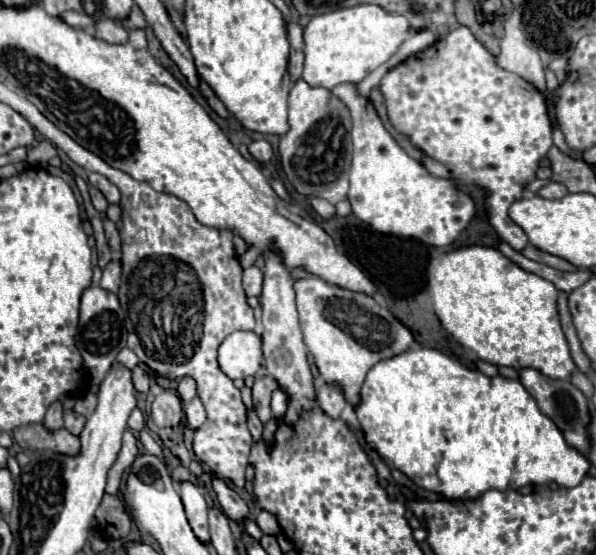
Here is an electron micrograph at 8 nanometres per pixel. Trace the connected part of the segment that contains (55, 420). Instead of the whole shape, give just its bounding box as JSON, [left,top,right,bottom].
[43,401,63,431]

